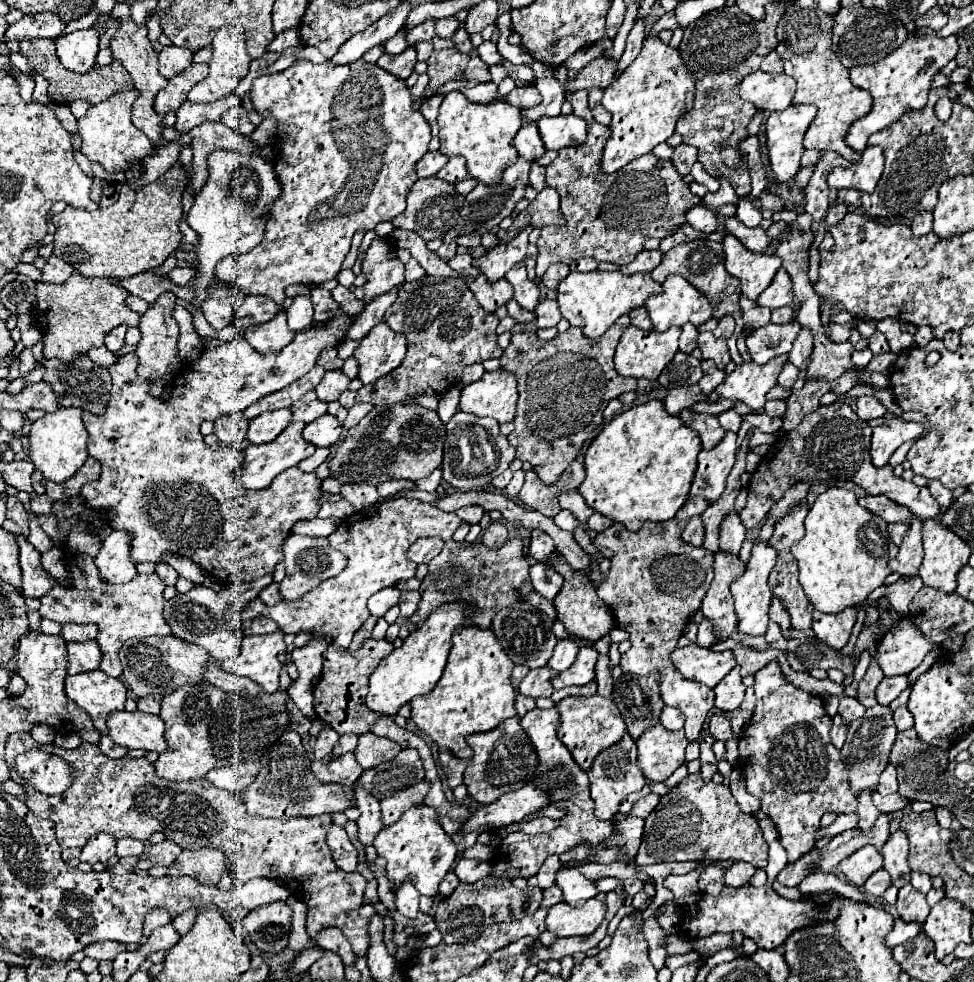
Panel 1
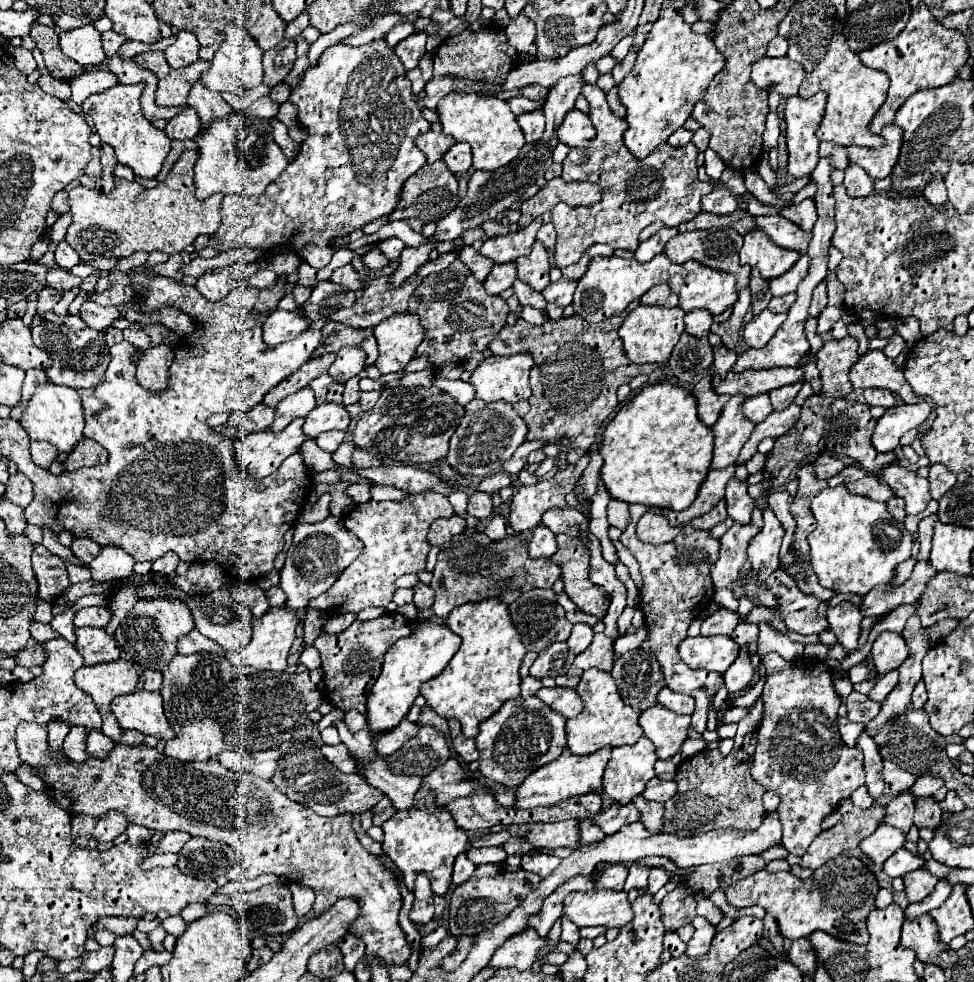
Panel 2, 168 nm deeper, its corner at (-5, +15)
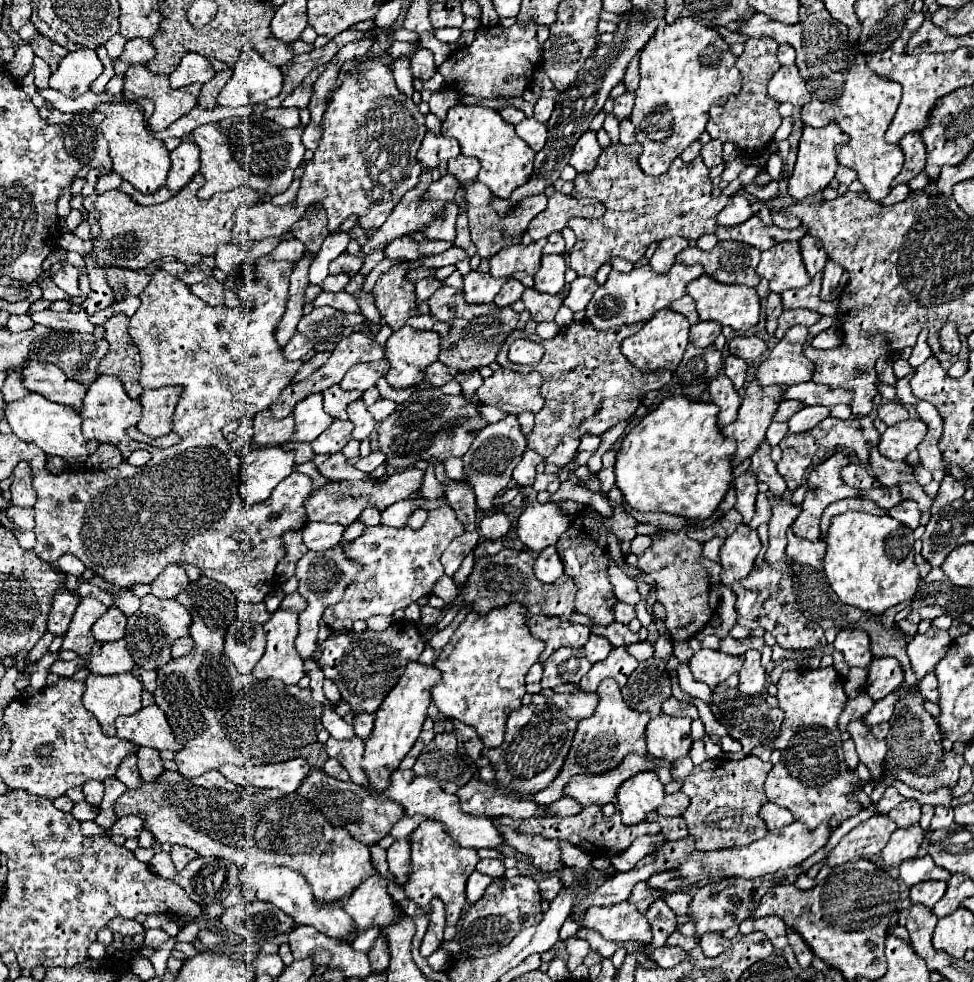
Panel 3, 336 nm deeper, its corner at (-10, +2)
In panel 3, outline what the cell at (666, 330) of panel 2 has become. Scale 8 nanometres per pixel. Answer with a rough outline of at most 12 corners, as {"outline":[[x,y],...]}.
{"outline":[[664,308],[622,354],[644,374],[674,372],[688,346],[690,324]]}

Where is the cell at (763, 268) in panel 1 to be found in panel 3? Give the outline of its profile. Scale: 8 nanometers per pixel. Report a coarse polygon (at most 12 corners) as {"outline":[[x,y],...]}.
{"outline":[[798,242],[762,252],[756,274],[778,294],[810,282]]}

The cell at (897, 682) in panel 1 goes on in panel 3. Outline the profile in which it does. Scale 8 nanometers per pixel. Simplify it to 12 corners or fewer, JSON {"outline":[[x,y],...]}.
{"outline":[[896,692],[878,700],[864,718],[868,726],[888,722],[900,698]]}

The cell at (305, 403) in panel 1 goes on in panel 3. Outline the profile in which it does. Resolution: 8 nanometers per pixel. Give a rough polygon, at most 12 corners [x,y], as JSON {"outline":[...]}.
{"outline":[[340,386],[322,392],[324,410],[346,420],[346,406],[362,392],[344,392]]}

